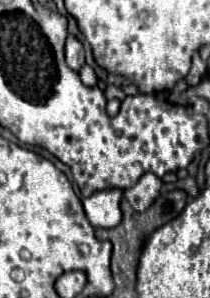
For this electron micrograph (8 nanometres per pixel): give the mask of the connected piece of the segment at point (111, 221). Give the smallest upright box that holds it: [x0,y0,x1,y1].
[84,189,122,227]

